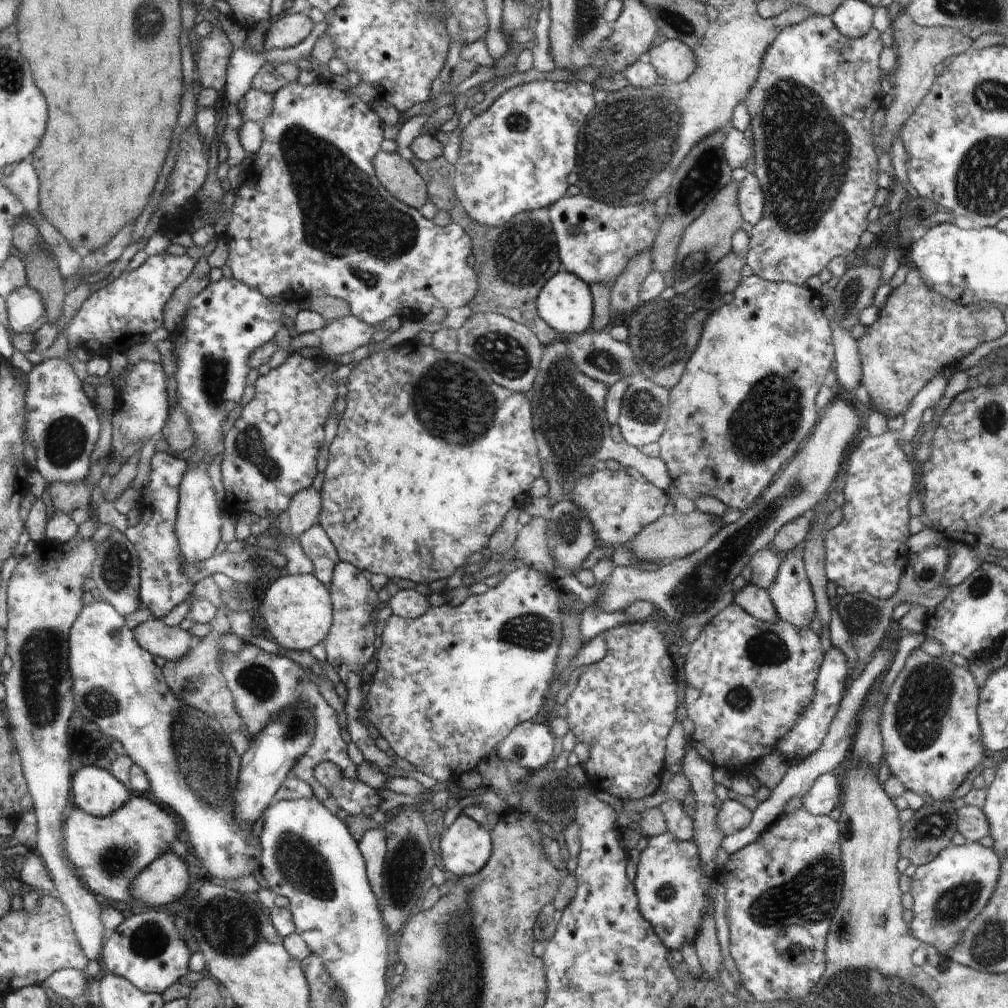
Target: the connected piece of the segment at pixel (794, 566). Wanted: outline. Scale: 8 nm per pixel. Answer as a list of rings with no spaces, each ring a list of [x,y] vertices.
[[[795,550],[781,561],[774,582],[767,588],[778,618],[795,627],[808,627],[817,615],[815,593],[807,577],[802,552]]]

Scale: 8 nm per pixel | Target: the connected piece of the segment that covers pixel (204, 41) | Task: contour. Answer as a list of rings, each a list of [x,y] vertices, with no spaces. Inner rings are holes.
[[[214,26],[209,36],[200,39],[199,57],[196,59],[200,72],[198,88],[212,88],[220,94],[223,92],[233,48],[228,35],[220,27]]]

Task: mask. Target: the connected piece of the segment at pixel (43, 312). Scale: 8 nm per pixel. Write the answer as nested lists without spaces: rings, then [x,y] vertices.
[[[31,285],[16,291],[11,297],[7,298],[7,303],[9,306],[10,320],[11,320],[11,330],[16,334],[36,334],[46,323],[51,322],[51,318],[47,311],[47,306],[42,296],[42,293]]]

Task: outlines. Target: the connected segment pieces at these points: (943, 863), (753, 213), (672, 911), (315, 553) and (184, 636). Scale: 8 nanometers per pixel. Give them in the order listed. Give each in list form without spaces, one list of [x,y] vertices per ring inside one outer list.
[[[978,842],[947,846],[933,861],[917,867],[912,876],[909,890],[914,899],[911,933],[949,958],[948,954],[961,941],[968,925],[991,900],[1001,872],[1002,859],[993,849]]]
[[[748,173],[739,184],[739,211],[743,220],[752,226],[762,221],[766,212],[766,200],[762,192],[762,184],[754,173]]]
[[[668,831],[649,839],[641,852],[634,880],[640,910],[667,947],[678,950],[685,942],[694,942],[707,918],[710,880],[694,841],[680,841]]]
[[[314,524],[300,533],[298,540],[307,557],[314,563],[315,577],[329,586],[340,557],[331,538],[328,538],[327,531],[323,529],[323,526]]]
[[[150,618],[133,628],[141,647],[164,660],[180,660],[190,650],[191,634],[179,625],[167,625],[160,619]]]

